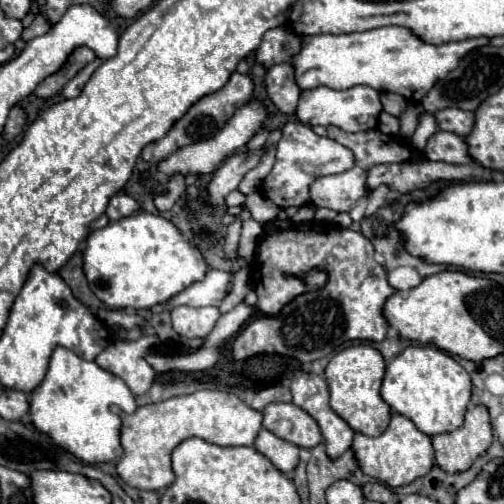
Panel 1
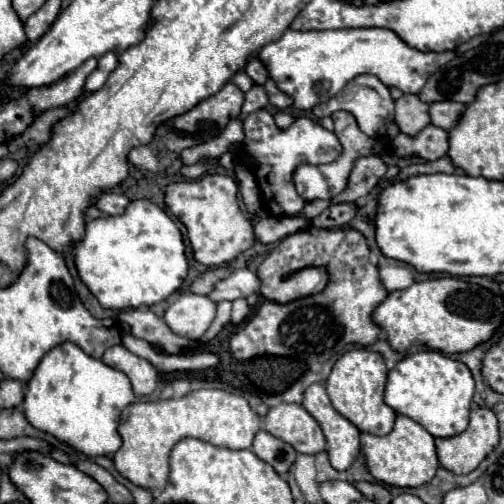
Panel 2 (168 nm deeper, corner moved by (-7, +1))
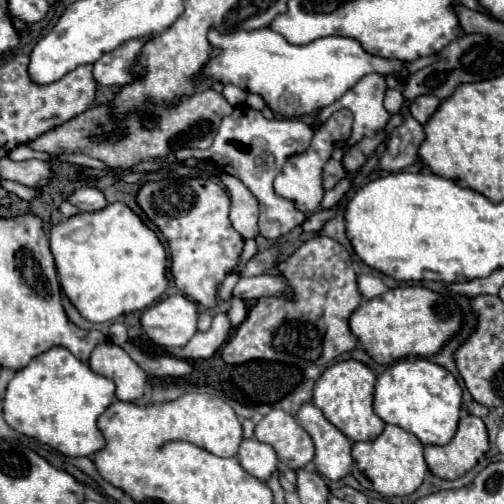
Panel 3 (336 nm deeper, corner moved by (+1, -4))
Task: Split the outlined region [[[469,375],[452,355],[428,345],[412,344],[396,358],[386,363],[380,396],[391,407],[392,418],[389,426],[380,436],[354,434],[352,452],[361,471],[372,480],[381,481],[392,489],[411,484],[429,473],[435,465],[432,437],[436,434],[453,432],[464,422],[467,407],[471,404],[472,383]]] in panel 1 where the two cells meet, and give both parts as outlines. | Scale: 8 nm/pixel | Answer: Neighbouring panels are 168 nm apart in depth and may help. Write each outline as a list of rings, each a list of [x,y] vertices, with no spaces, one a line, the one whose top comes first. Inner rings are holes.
[[[412,344],[396,358],[386,363],[380,396],[389,404],[392,413],[409,418],[423,434],[430,437],[436,434],[446,434],[446,432],[457,430],[464,422],[467,407],[471,404],[472,383],[469,375],[467,370],[447,352],[434,346]]]
[[[392,413],[389,426],[380,436],[354,434],[352,452],[361,471],[372,480],[381,481],[387,487],[396,489],[423,478],[435,465],[432,437],[423,434],[415,424],[401,414]]]

